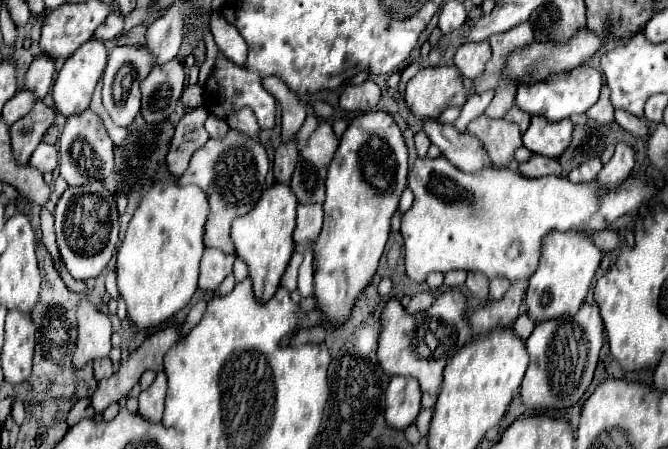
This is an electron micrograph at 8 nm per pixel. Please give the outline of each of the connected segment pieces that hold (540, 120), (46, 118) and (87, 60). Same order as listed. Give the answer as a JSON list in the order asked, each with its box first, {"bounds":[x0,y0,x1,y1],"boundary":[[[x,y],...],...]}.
[{"bounds":[522,115,574,157],"boundary":[[[532,115],[528,131],[522,135],[522,143],[532,153],[540,153],[546,157],[558,157],[560,151],[568,147],[572,129],[574,125],[568,119],[550,123],[548,119],[540,115]]]},{"bounds":[10,101,56,163],"boundary":[[[38,101],[32,113],[28,113],[24,119],[10,125],[10,139],[12,139],[12,151],[16,155],[16,161],[28,163],[32,151],[40,145],[42,135],[54,123],[54,117],[56,117],[54,111],[46,107],[42,101]]]},{"bounds":[52,39,108,117],"boundary":[[[90,39],[86,41],[76,53],[72,53],[64,67],[60,69],[60,73],[56,75],[56,81],[54,81],[54,87],[52,87],[52,97],[54,97],[54,103],[58,105],[58,111],[68,117],[68,115],[74,115],[74,113],[80,113],[80,111],[86,111],[90,101],[92,101],[92,93],[104,73],[104,67],[106,67],[106,57],[108,57],[108,49],[104,45],[104,41],[98,41],[98,39]]]}]

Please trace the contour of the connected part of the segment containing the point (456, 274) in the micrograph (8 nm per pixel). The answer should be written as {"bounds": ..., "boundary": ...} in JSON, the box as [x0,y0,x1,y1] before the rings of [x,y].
{"bounds":[444,271,466,287],"boundary":[[[450,271],[448,275],[444,275],[444,285],[446,287],[462,287],[464,285],[464,279],[466,279],[466,275],[464,275],[464,271]]]}

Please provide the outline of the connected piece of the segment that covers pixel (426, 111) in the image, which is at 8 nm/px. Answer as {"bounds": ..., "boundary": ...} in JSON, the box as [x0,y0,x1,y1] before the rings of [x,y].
{"bounds":[406,65,466,119],"boundary":[[[454,65],[426,67],[418,71],[406,85],[406,105],[418,119],[438,119],[450,105],[466,103],[464,79]]]}

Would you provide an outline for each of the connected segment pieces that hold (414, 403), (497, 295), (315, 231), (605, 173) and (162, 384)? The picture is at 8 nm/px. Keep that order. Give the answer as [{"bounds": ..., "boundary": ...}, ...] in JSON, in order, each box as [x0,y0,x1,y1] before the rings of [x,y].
[{"bounds":[386,377,422,431],"boundary":[[[392,377],[386,389],[386,423],[398,431],[410,427],[420,413],[422,389],[412,377]]]},{"bounds":[488,279,508,301],"boundary":[[[494,279],[492,283],[490,283],[490,293],[488,293],[488,299],[490,301],[496,301],[496,299],[502,299],[502,295],[506,295],[506,291],[508,291],[508,281],[506,279]]]},{"bounds":[294,205,322,243],"boundary":[[[298,205],[294,243],[314,243],[322,229],[322,205]]]},{"bounds":[598,143,634,187],"boundary":[[[618,143],[614,157],[598,173],[598,183],[604,183],[604,187],[612,187],[612,183],[620,183],[620,179],[626,179],[632,167],[634,167],[634,151],[626,143]]]},{"bounds":[138,373,166,423],"boundary":[[[158,373],[154,383],[140,393],[138,413],[152,423],[160,423],[164,413],[164,397],[166,397],[166,375]]]}]

